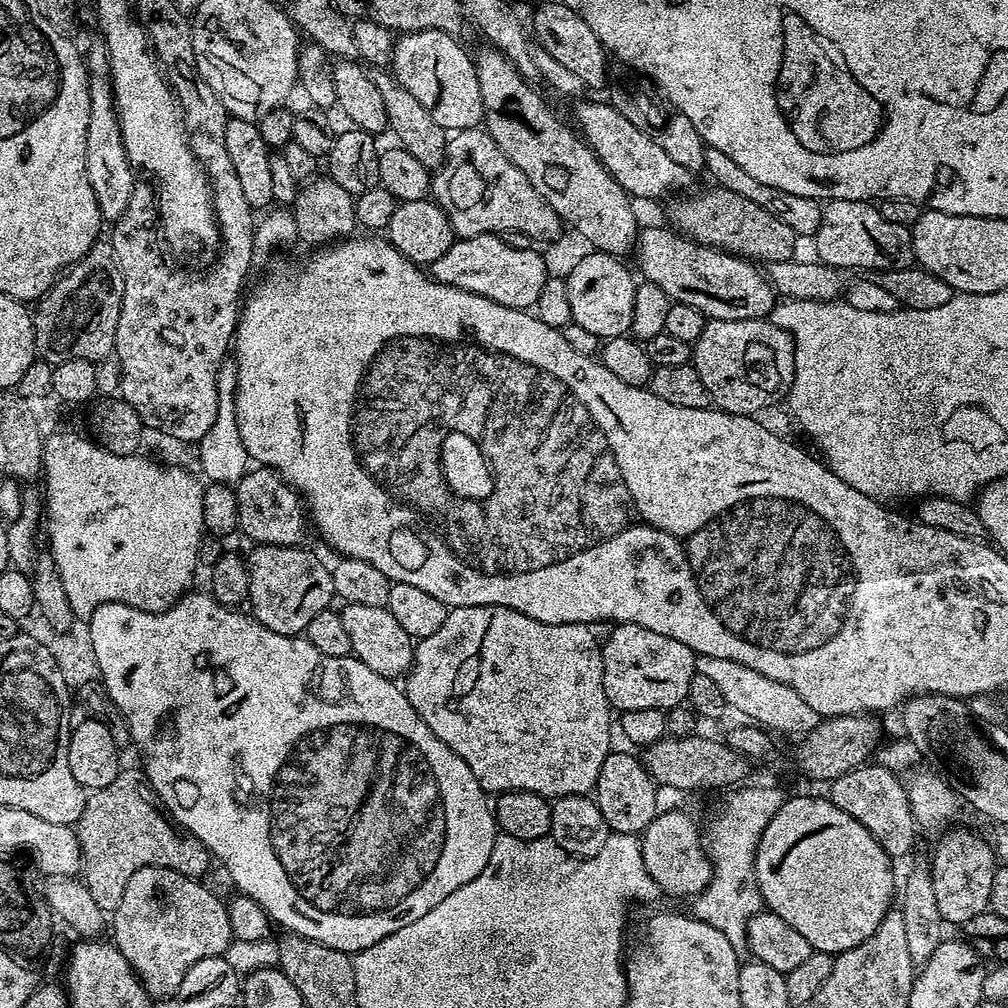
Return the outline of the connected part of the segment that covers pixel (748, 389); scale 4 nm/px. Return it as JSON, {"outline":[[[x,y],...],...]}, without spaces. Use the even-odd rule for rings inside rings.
{"outline":[[[771,319],[763,320],[708,320],[704,325],[702,334],[692,345],[691,364],[698,370],[698,378],[702,378],[702,382],[706,385],[706,390],[710,394],[713,405],[721,412],[728,412],[732,416],[752,416],[756,414],[759,408],[768,408],[771,404],[776,404],[785,399],[788,394],[789,385],[794,378],[794,346],[792,334],[786,330],[782,330],[778,325],[772,323]]]}

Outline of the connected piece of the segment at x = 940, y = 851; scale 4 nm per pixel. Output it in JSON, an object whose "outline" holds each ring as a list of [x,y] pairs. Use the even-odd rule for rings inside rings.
{"outline":[[[952,826],[939,837],[932,856],[932,882],[941,918],[949,925],[962,926],[970,918],[986,911],[990,898],[990,882],[998,867],[998,857],[991,843],[987,844],[976,832]]]}

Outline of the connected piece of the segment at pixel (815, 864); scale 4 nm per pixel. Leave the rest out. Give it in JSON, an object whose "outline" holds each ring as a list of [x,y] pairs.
{"outline":[[[789,795],[785,799],[778,814],[774,814],[774,818],[770,818],[770,822],[758,842],[756,877],[760,887],[760,898],[767,911],[778,914],[778,918],[782,918],[782,922],[794,926],[794,930],[798,930],[798,934],[803,934],[806,937],[806,942],[810,942],[810,946],[815,951],[839,954],[866,942],[866,938],[870,938],[870,934],[874,934],[874,930],[878,930],[882,918],[886,918],[886,914],[893,907],[892,895],[895,897],[898,892],[898,876],[896,880],[895,874],[892,873],[893,857],[888,856],[886,850],[882,850],[882,846],[878,846],[878,842],[874,842],[874,834],[870,834],[870,830],[866,830],[866,826],[862,826],[862,822],[850,818],[850,814],[846,814],[846,810],[838,810],[838,806],[834,806],[831,800],[823,795],[820,796]]]}

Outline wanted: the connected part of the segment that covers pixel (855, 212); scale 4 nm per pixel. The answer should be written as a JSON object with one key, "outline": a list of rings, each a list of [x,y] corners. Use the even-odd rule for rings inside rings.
{"outline":[[[830,200],[823,205],[824,213],[822,222],[814,234],[816,240],[816,252],[819,263],[828,265],[829,268],[865,268],[865,273],[879,274],[881,272],[893,272],[903,268],[913,267],[916,255],[912,245],[912,229],[906,226],[898,226],[887,218],[882,218],[879,207],[867,200]]]}

